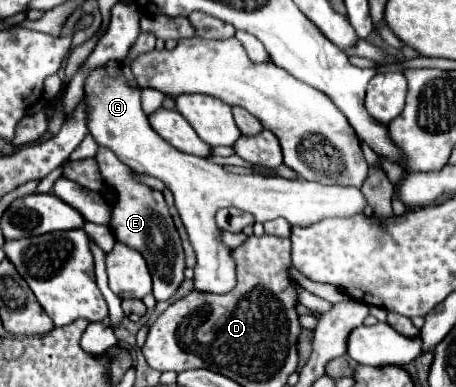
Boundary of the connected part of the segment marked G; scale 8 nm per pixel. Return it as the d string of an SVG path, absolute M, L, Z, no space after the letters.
M96 68L86 80L86 96L90 104L90 134L96 138L100 146L110 148L126 166L132 170L160 178L174 194L176 208L180 218L188 230L190 242L196 250L196 272L194 286L204 292L224 294L234 288L236 272L234 260L230 258L231 249L226 248L220 238L220 229L214 220L218 208L233 206L249 212L255 222L264 223L269 220L286 218L292 226L310 226L324 218L350 218L358 212L366 210L366 196L362 196L360 188L340 186L340 184L320 184L308 180L284 180L274 176L260 174L230 174L222 166L208 162L206 158L198 158L192 154L184 154L162 140L148 124L146 112L140 106L140 90L132 88L126 78L120 74L118 78L108 78L102 68Z

